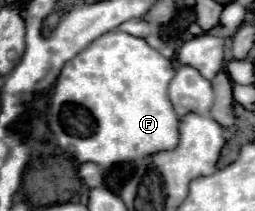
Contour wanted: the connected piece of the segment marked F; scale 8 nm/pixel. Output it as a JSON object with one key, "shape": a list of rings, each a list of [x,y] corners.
{"shape":[[[112,30],[96,38],[84,52],[76,54],[60,72],[50,110],[46,116],[48,128],[54,132],[58,146],[76,162],[94,162],[110,168],[120,162],[140,160],[152,156],[152,152],[164,152],[178,144],[178,122],[172,102],[168,100],[168,84],[174,76],[174,64],[158,50],[150,48],[146,40],[130,36],[120,30]]]}

